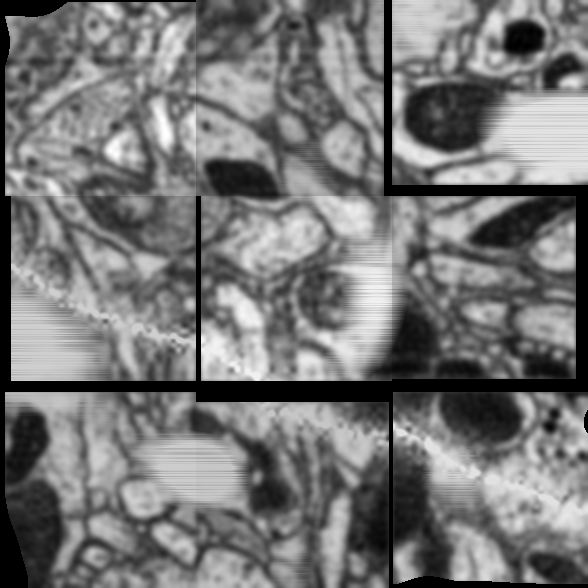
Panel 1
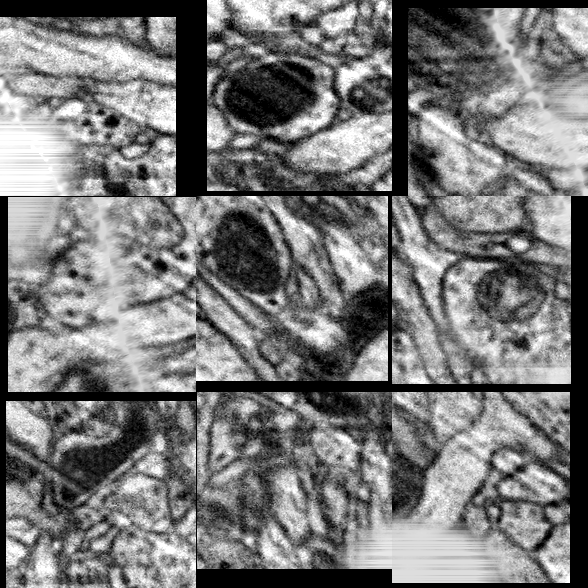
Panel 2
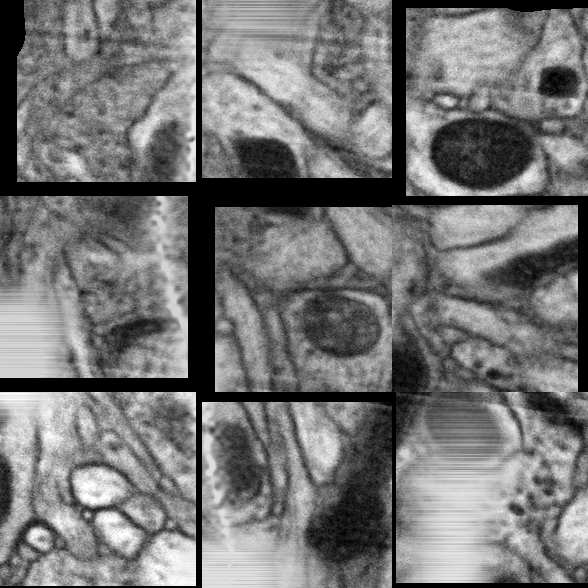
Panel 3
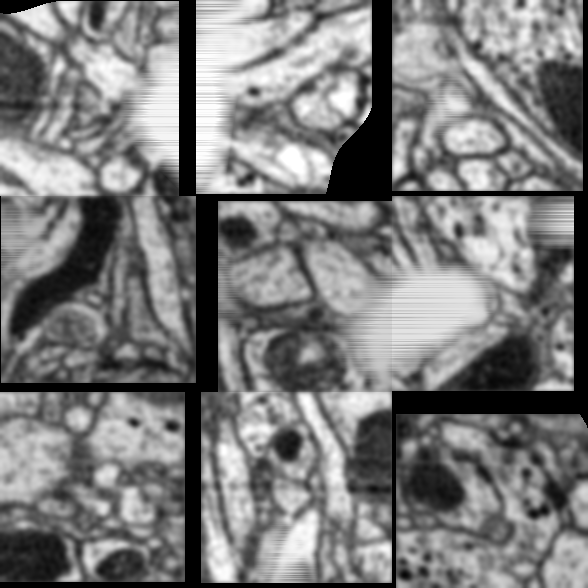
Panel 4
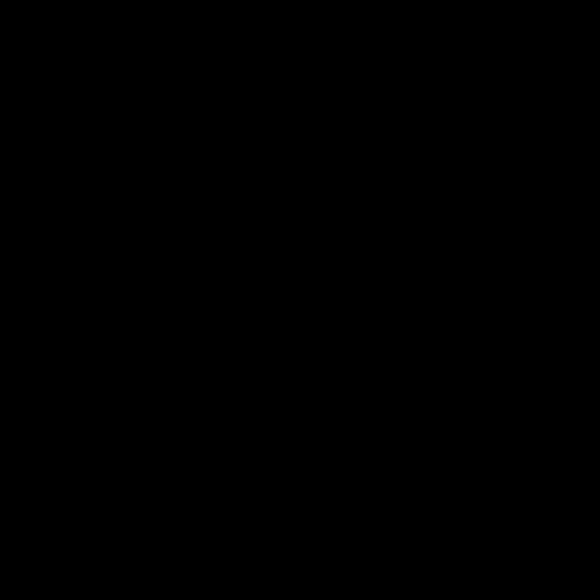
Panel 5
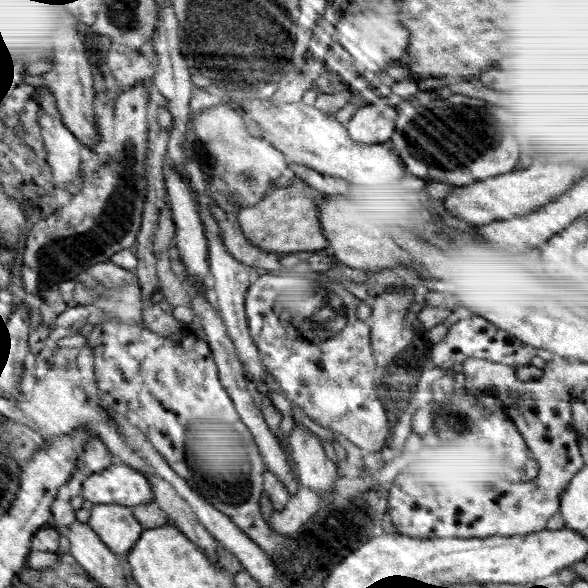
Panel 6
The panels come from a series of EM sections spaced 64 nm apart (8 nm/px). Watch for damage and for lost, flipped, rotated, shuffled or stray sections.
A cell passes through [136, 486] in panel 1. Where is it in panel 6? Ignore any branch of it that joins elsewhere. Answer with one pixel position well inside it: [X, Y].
[122, 485]

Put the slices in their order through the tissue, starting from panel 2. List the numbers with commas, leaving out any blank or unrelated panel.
2, 6, 4, 3, 1

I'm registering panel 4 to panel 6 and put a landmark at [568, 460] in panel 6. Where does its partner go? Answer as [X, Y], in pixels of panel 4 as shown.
[546, 523]

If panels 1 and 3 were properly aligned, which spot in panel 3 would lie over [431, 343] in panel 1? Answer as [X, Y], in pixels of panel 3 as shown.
[420, 381]

